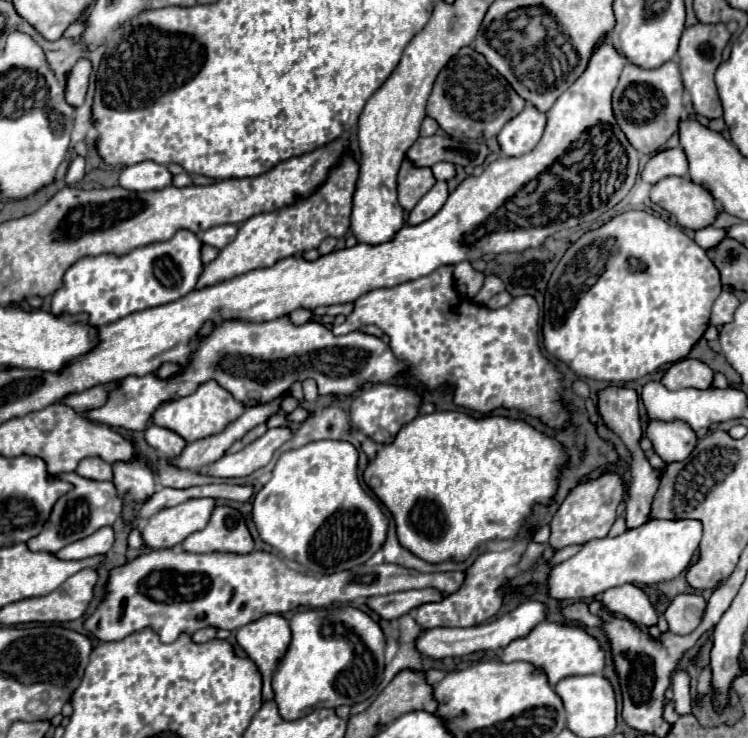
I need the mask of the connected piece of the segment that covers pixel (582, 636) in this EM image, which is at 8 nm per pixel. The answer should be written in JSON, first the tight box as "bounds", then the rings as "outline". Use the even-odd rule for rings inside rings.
{"bounds":[500,621,606,687],"outline":[[[544,621],[528,639],[518,639],[516,643],[510,643],[506,649],[500,651],[500,661],[512,663],[512,661],[528,661],[534,663],[536,667],[544,669],[548,675],[548,681],[552,687],[572,675],[594,675],[602,673],[606,665],[606,653],[598,639],[586,633],[584,627],[580,625],[568,625],[568,623],[554,623],[554,621]]]}

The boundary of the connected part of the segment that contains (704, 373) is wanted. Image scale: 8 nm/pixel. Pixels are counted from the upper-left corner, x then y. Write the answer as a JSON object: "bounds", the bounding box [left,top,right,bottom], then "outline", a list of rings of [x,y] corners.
{"bounds":[662,359,714,389],"outline":[[[682,359],[680,363],[674,363],[662,377],[662,383],[670,389],[684,389],[684,387],[710,387],[712,385],[714,371],[698,361],[698,359]]]}

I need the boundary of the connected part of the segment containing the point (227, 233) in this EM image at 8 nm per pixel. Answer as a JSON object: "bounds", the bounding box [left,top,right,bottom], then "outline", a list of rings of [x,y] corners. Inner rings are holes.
{"bounds":[202,225,238,249],"outline":[[[218,225],[218,227],[210,227],[202,233],[202,241],[206,245],[212,245],[216,249],[222,249],[226,247],[238,233],[238,227],[236,225]]]}

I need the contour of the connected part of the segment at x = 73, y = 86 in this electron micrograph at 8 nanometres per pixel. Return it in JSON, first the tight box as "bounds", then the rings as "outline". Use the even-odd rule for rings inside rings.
{"bounds":[66,65,92,107],"outline":[[[74,65],[74,75],[68,75],[66,101],[72,107],[80,107],[84,103],[84,97],[86,97],[86,91],[88,91],[90,73],[92,73],[92,65]]]}

